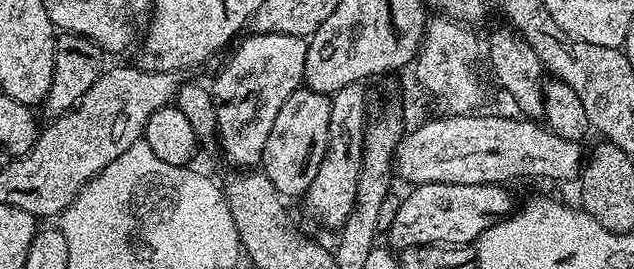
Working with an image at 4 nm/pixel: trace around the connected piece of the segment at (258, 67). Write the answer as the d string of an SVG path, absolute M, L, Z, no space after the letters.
M256 32L250 36L244 36L234 46L235 54L213 84L217 145L233 164L239 165L235 167L255 167L262 162L265 139L269 139L277 111L281 111L285 99L303 85L304 38Z

